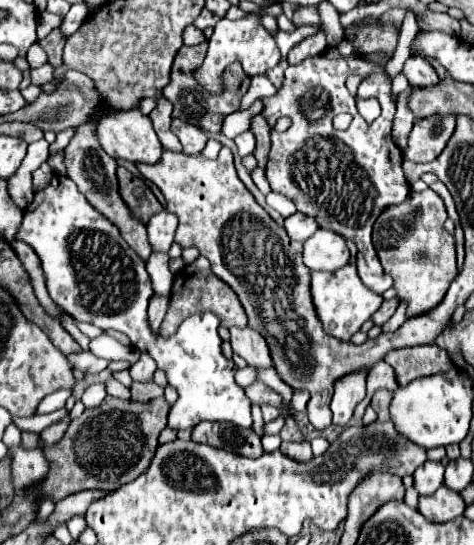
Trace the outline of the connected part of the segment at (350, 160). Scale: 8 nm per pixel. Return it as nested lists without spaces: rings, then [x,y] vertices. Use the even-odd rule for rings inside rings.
[[[332,47],[316,57],[304,59],[300,65],[288,67],[282,89],[274,97],[264,97],[262,101],[264,101],[262,115],[268,121],[270,135],[272,135],[272,149],[270,149],[268,165],[266,165],[266,179],[272,187],[272,191],[292,199],[296,209],[308,217],[314,217],[322,229],[330,229],[330,231],[342,235],[344,239],[352,239],[358,247],[358,255],[356,255],[358,263],[356,265],[358,265],[358,275],[360,275],[362,283],[368,289],[372,289],[374,293],[384,293],[386,289],[392,287],[392,279],[384,273],[380,259],[374,251],[372,225],[374,225],[376,217],[386,207],[402,203],[410,193],[410,185],[408,185],[404,171],[402,171],[402,151],[398,147],[394,147],[394,143],[392,143],[392,121],[394,121],[396,105],[390,99],[390,79],[386,79],[384,73],[378,73],[378,65],[360,61],[356,55],[344,59]],[[350,75],[360,77],[360,85],[354,95],[346,89],[346,79]],[[368,97],[376,97],[382,107],[380,117],[374,119],[372,123],[366,123],[364,117],[356,109],[356,101],[368,99]],[[340,111],[348,111],[354,115],[352,125],[346,131],[338,131],[332,125],[332,119]],[[278,117],[290,117],[292,127],[284,133],[276,133],[274,125],[276,125]]]

